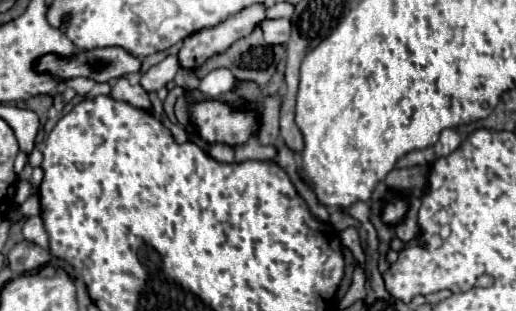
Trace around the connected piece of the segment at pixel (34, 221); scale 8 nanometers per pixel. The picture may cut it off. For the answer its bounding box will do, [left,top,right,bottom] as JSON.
[21,217,49,249]

